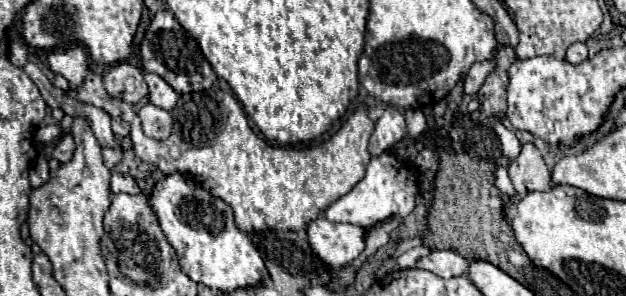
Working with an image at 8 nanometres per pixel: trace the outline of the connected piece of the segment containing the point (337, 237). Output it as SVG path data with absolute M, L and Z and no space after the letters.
M320 216L312 220L306 230L312 252L330 270L342 270L350 266L366 248L366 230L354 224L330 222L324 216Z

